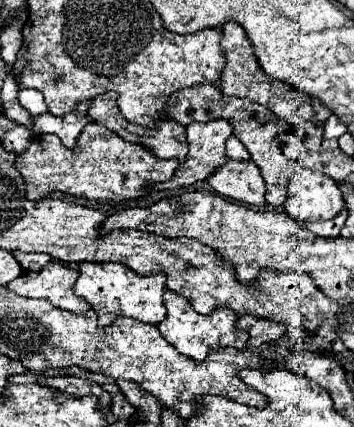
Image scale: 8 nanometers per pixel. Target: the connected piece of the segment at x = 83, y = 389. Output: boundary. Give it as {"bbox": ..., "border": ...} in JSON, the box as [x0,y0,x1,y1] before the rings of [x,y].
{"bbox":[39,376,111,406],"border":[[[55,376],[55,378],[41,378],[39,380],[41,386],[49,386],[49,388],[55,388],[59,392],[65,392],[69,396],[75,396],[75,398],[81,398],[81,396],[97,396],[99,398],[99,404],[103,406],[109,406],[111,404],[111,396],[95,382],[87,382],[83,378],[75,378],[75,376]]]}

